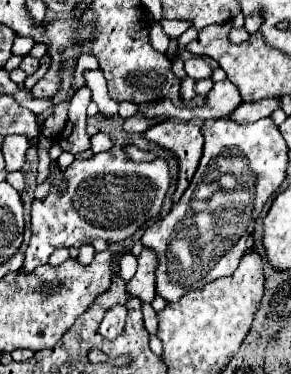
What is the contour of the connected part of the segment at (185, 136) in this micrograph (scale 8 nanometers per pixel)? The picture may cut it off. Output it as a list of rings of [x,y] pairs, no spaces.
[[[160,122],[144,132],[144,138],[158,144],[162,150],[168,150],[178,160],[178,188],[172,196],[172,204],[178,204],[190,178],[194,176],[198,162],[202,158],[202,132],[194,122]]]

